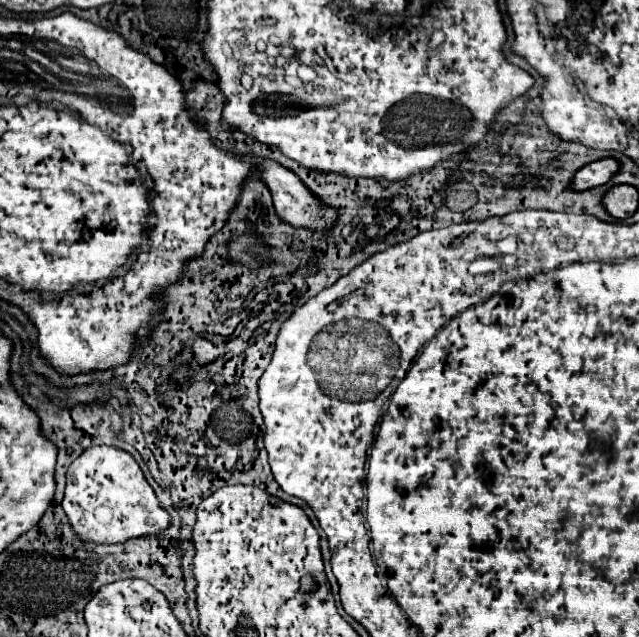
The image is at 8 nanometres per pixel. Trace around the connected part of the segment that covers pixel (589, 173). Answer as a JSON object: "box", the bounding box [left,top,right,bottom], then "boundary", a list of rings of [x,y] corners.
{"box":[571,159,617,191],"boundary":[[[603,159],[603,161],[589,163],[573,175],[571,189],[573,191],[587,191],[587,189],[599,187],[599,185],[607,183],[611,179],[611,175],[615,175],[615,171],[617,171],[615,159]]]}

